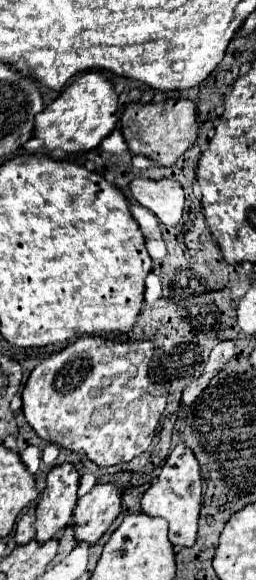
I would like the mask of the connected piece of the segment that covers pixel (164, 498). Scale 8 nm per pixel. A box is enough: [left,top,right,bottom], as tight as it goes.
[142,444,202,548]

